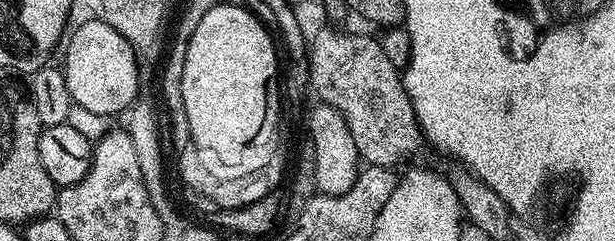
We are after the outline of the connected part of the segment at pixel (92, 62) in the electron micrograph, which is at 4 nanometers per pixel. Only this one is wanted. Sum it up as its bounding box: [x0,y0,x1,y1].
[62,17,142,117]

